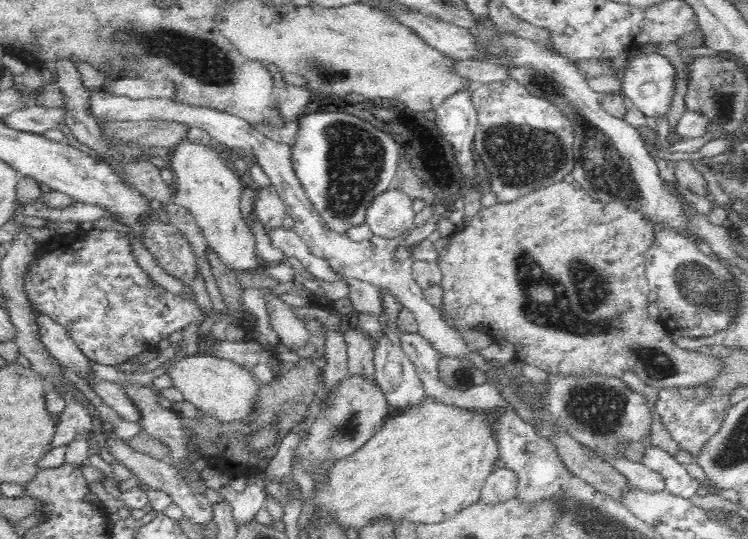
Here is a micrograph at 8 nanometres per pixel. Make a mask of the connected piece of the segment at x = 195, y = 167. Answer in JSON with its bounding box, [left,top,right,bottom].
[168,140,264,274]

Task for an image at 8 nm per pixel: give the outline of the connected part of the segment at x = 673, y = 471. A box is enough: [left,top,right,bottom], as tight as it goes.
[641,433,702,498]

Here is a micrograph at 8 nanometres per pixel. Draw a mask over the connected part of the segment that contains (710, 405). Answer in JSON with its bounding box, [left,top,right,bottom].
[655,386,732,461]

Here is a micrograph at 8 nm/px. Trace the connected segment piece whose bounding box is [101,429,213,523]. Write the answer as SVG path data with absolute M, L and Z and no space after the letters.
M106 429L103 432L101 442L108 448L110 457L115 458L119 464L122 464L122 466L130 470L131 474L137 478L141 485L147 488L163 490L170 494L173 500L173 507L182 509L186 520L190 520L194 523L205 523L213 518L212 502L210 502L206 496L194 492L189 487L188 483L184 481L184 478L180 476L180 472L178 472L174 466L171 466L168 460L158 460L152 456L137 452L133 450L128 443L121 440L118 434L112 432L110 435L109 431L110 430Z

